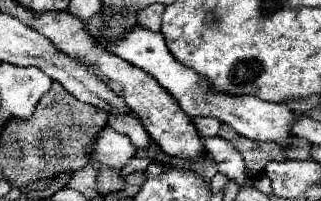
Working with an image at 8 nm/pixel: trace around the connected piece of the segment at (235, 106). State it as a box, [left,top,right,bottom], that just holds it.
[105,26,293,146]

